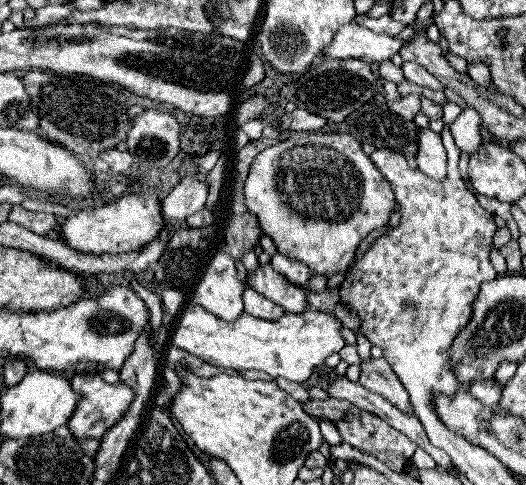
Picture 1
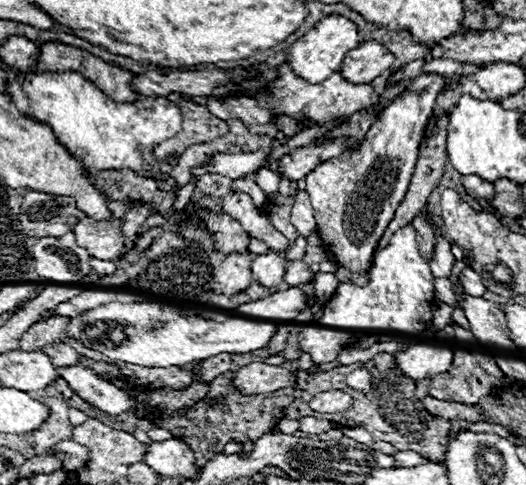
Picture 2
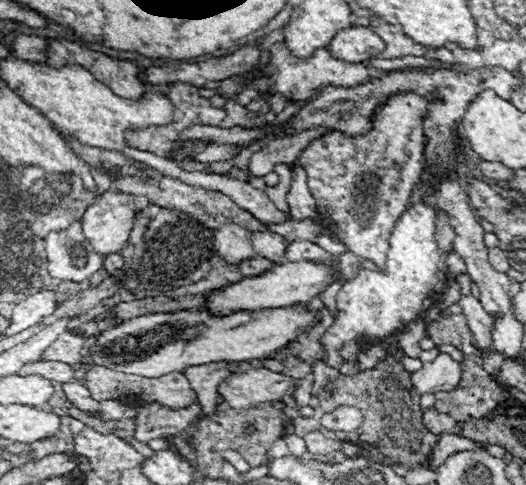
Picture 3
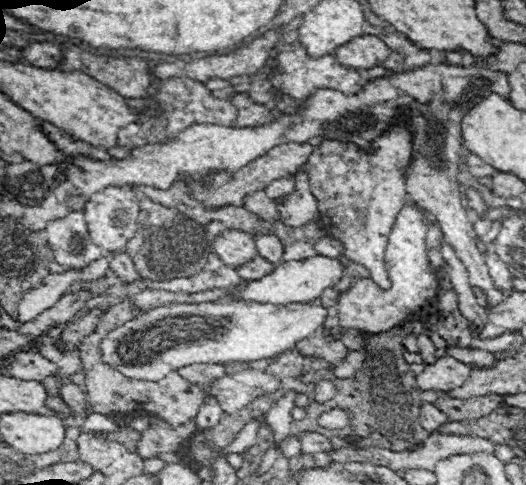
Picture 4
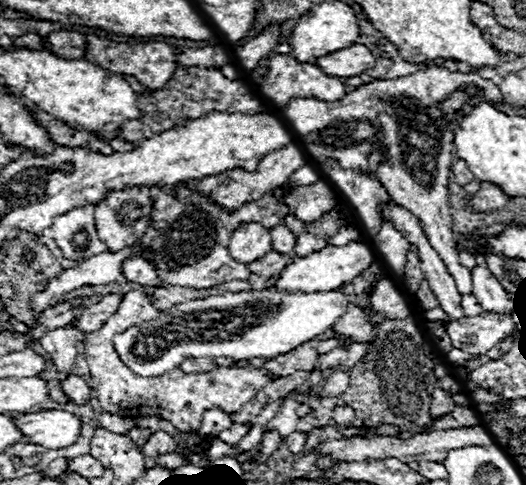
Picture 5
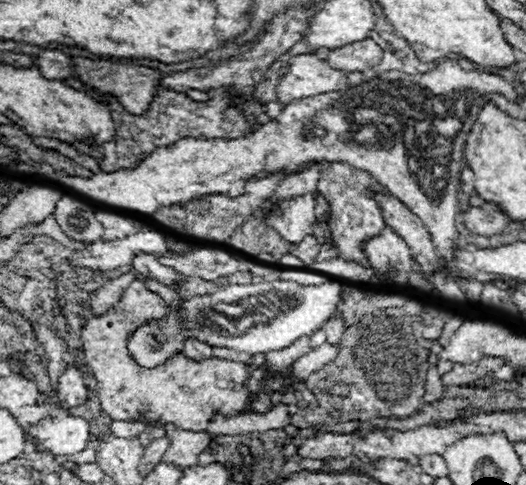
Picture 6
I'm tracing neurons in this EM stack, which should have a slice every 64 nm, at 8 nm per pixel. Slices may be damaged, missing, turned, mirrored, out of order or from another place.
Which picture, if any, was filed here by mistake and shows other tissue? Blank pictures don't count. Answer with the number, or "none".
1

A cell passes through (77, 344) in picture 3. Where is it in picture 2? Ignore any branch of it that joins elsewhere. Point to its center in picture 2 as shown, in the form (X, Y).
(56, 330)

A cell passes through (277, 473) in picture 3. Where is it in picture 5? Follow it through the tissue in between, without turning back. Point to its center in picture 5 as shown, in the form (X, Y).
(391, 474)

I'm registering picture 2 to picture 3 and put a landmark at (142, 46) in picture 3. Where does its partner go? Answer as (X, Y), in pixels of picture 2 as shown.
(141, 51)

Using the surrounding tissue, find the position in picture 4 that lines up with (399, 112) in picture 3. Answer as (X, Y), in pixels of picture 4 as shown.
(401, 115)

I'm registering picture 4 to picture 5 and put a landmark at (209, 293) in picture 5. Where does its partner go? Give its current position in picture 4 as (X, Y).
(201, 298)

